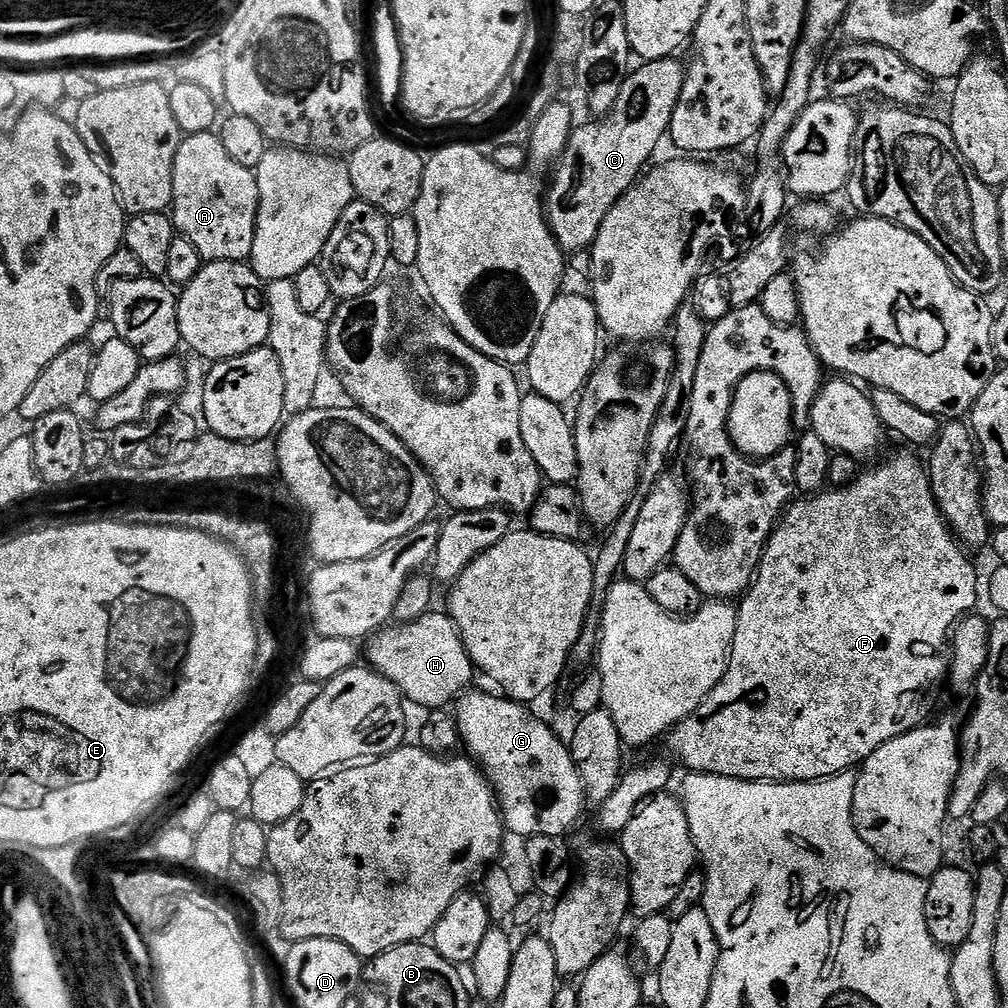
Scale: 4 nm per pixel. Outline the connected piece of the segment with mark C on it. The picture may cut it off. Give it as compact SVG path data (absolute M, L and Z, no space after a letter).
M669 58L667 60L650 60L641 63L640 69L632 70L624 80L624 85L621 88L621 93L618 94L618 100L616 105L613 106L612 110L606 118L601 119L598 124L584 124L581 126L573 127L570 138L568 139L568 145L564 148L564 153L560 156L559 160L555 161L554 167L551 169L552 172L552 185L547 185L546 188L546 215L548 217L548 224L551 226L552 234L560 244L561 248L566 252L573 251L585 251L589 249L596 240L598 230L601 229L602 222L605 221L606 214L610 214L610 210L620 200L622 196L628 193L628 189L640 179L642 173L649 167L648 159L656 152L656 147L660 143L665 143L666 137L668 136L668 127L672 121L672 115L674 114L674 106L678 102L678 98L682 94L682 86L684 85L684 73L686 71L685 65L679 64L679 59Z

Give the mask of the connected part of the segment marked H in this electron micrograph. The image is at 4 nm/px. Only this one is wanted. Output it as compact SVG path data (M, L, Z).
M429 610L425 616L413 624L396 624L385 627L367 641L366 660L375 671L382 673L401 694L405 701L413 700L423 710L444 710L449 707L469 687L474 673L474 665L462 642L459 630L447 611Z

